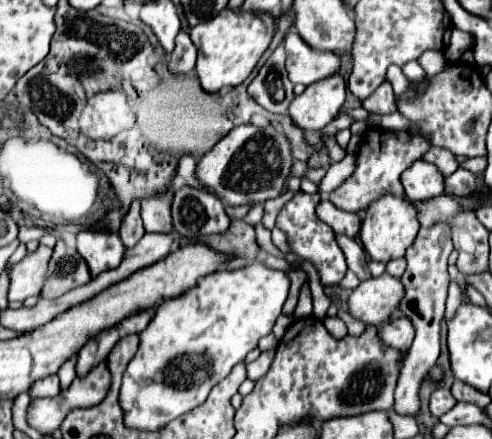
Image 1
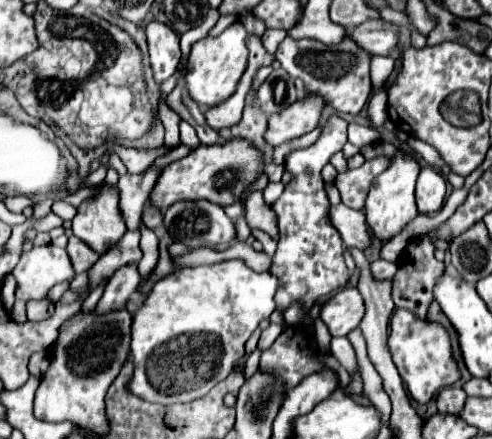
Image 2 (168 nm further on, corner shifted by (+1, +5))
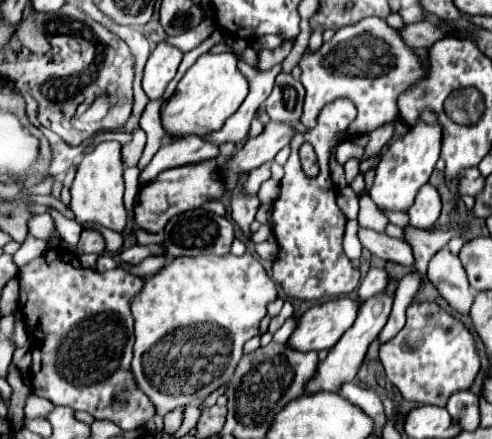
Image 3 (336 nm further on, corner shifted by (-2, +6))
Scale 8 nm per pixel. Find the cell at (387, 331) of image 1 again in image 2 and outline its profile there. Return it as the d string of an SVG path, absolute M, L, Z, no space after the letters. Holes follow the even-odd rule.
M394 310L392 318L390 318L388 346L392 352L392 360L402 376L402 382L406 384L410 396L420 404L426 404L442 388L452 386L454 382L460 380L458 366L452 358L450 336L440 324L418 322L418 318L414 318L414 314L410 314L406 310Z

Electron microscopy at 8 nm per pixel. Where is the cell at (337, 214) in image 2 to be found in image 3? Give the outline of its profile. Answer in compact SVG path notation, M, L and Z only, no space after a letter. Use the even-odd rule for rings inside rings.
M359 229L359 241L365 249L369 249L373 255L377 255L385 261L395 261L409 269L413 269L413 265L415 265L413 251L405 241L393 239L385 233L377 233L373 229Z

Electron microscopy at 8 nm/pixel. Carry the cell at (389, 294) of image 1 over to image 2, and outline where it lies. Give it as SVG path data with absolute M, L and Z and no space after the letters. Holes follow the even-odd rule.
M344 288L336 292L320 312L320 318L326 322L332 336L346 336L354 330L364 316L364 300L358 288Z

